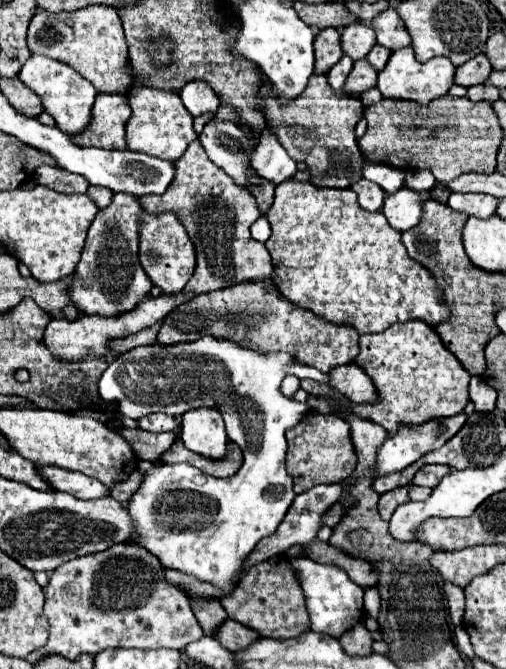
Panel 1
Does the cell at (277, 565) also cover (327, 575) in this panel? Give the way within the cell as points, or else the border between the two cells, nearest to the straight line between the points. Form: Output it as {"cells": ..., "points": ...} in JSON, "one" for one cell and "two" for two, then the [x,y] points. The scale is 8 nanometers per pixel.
{"cells":"two","points":[[290,558],[306,597],[311,631]]}

